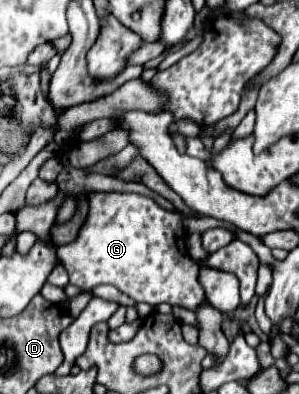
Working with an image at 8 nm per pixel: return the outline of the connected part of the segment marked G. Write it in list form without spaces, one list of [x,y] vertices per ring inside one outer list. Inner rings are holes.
[[[89,193],[89,215],[79,229],[75,241],[57,247],[57,257],[69,273],[69,283],[81,289],[93,289],[101,283],[117,287],[121,293],[129,295],[137,303],[147,303],[151,307],[159,303],[179,305],[189,311],[197,311],[207,303],[205,291],[199,283],[199,265],[189,257],[187,251],[187,231],[183,229],[181,215],[159,207],[151,197],[141,193]]]

